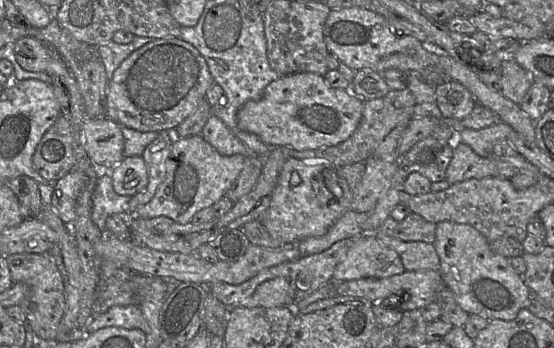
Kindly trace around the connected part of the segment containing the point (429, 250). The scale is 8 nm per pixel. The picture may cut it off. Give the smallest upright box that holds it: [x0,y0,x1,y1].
[374,230,440,270]

